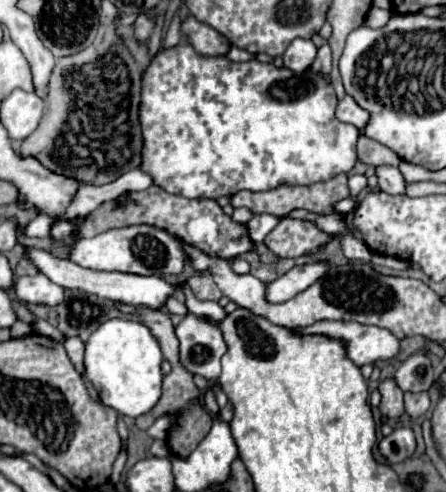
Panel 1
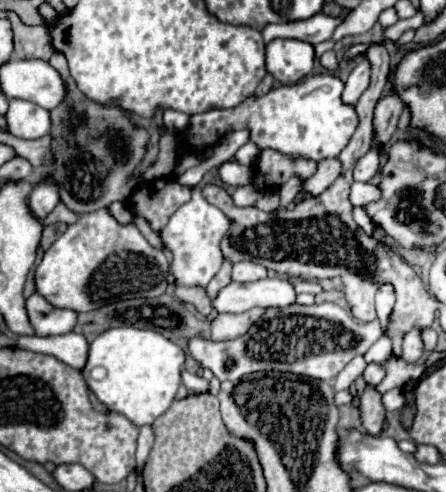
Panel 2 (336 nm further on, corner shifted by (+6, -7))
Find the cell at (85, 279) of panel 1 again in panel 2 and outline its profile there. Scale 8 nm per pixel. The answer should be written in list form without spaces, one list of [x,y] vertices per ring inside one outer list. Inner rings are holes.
[[[264,278],[250,284],[230,282],[224,286],[216,298],[212,298],[212,308],[216,312],[246,312],[254,306],[290,306],[296,300],[296,292],[286,278]]]

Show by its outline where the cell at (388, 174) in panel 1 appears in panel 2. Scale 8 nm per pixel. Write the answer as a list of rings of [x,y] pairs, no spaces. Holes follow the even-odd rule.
[[[370,150],[366,156],[362,156],[356,162],[354,168],[354,180],[358,182],[370,182],[380,172],[380,156],[376,150]]]

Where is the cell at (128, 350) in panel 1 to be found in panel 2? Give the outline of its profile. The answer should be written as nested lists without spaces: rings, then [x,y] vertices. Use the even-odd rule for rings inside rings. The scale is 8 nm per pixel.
[[[122,326],[96,336],[90,344],[88,362],[82,372],[88,388],[110,412],[126,416],[136,426],[146,426],[162,416],[176,398],[184,360],[184,350],[162,334]]]

